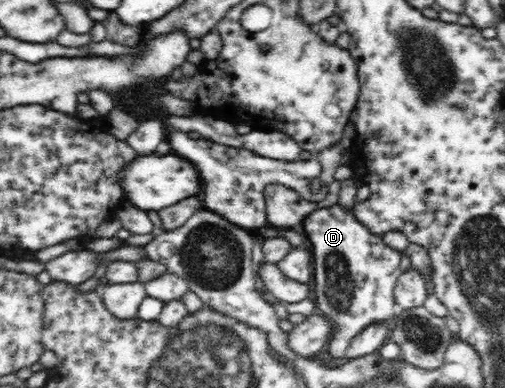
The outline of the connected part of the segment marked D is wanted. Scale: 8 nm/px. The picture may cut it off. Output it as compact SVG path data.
M340 203L312 212L311 215L305 217L300 228L314 259L313 283L315 283L317 311L332 323L332 327L335 327L325 358L332 363L339 363L344 361L353 337L359 335L367 325L385 323L393 319L398 312L398 306L394 300L394 289L399 275L404 272L401 269L401 252L387 246L381 235L371 233L352 211L342 207Z

